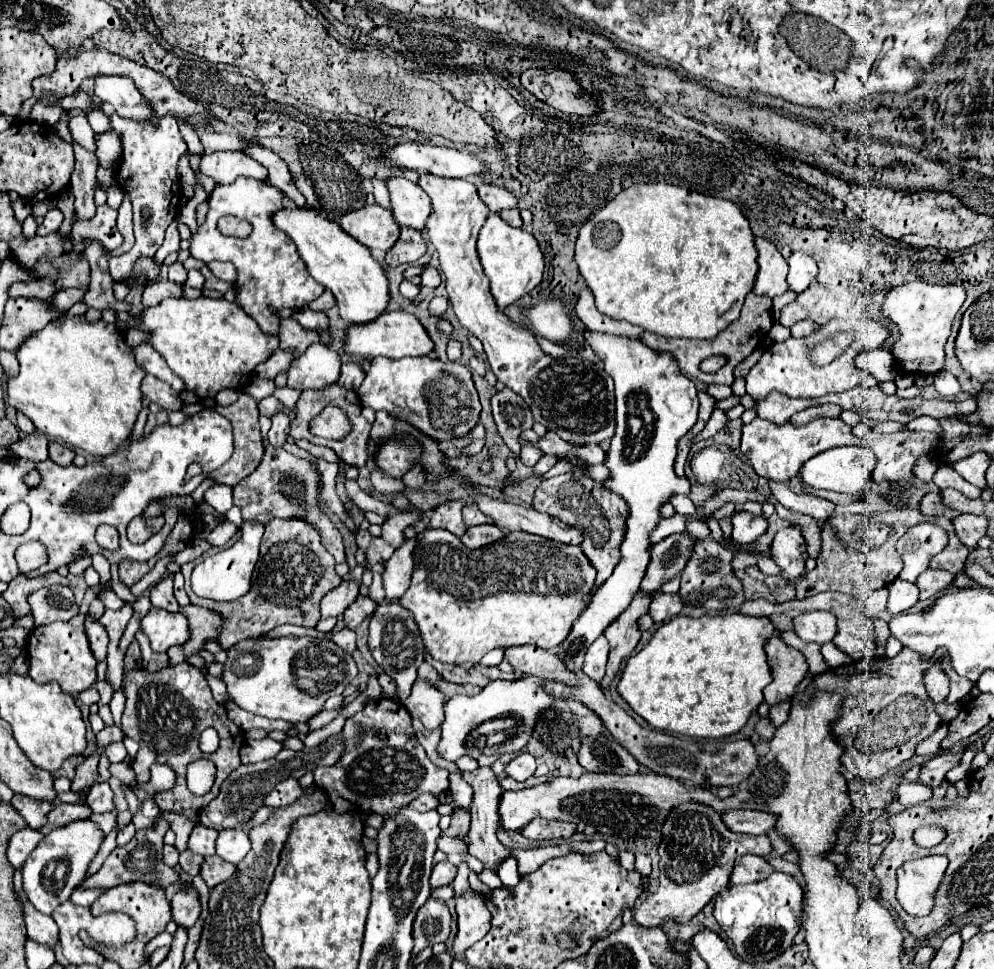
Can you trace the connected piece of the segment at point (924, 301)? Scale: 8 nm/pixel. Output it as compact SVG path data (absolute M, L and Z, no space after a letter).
M907 282L891 288L881 304L881 314L899 328L899 340L891 346L897 364L913 376L931 376L943 370L943 346L951 332L951 322L965 300L963 286L933 286L927 282Z

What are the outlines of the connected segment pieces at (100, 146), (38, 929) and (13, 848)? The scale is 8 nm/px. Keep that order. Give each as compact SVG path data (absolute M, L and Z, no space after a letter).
M115 132L97 134L97 156L105 158L105 168L111 168L111 164L121 156L121 140Z
M23 902L23 910L25 910L25 922L27 922L27 934L31 940L37 940L39 944L49 944L49 948L57 948L57 924L51 916L45 916L41 912L37 912L31 904Z
M25 828L21 832L17 832L17 836L13 836L7 848L7 858L9 862L21 870L21 864L29 858L29 852L33 852L33 848L37 848L39 840L43 838L41 830L33 830L33 828Z

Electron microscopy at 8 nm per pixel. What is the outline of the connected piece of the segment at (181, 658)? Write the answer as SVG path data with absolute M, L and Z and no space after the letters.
M189 604L183 608L183 616L189 620L191 636L187 644L177 646L173 652L169 652L169 664L185 662L189 656L205 650L205 644L209 640L217 640L217 636L221 636L221 616L217 616L217 612L211 608Z

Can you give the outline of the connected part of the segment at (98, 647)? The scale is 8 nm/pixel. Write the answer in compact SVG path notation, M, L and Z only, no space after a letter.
M85 620L85 632L91 644L91 652L97 660L103 660L107 654L107 632L103 628L103 624L99 624L99 620Z

